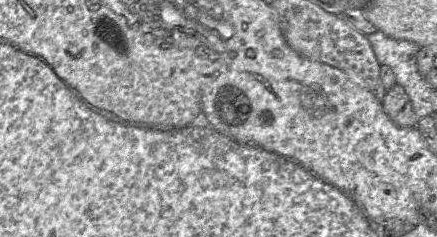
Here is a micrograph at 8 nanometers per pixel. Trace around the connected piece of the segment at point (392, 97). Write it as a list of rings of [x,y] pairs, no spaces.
[[[395,84],[387,90],[381,102],[384,111],[395,124],[401,127],[416,127],[418,119],[402,86]]]

